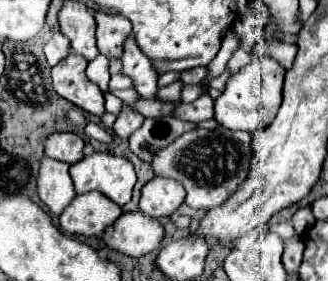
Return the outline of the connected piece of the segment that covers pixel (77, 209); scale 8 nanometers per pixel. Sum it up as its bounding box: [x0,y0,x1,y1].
[59,194,123,236]

